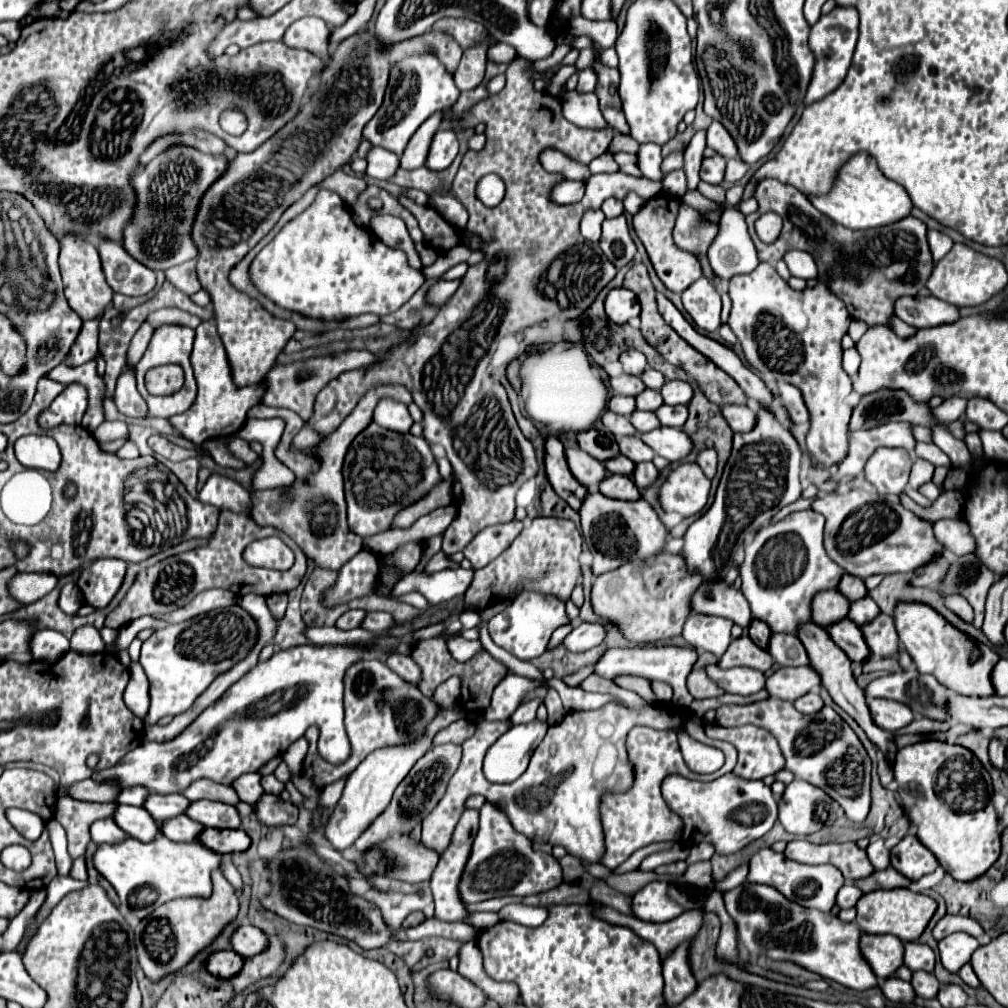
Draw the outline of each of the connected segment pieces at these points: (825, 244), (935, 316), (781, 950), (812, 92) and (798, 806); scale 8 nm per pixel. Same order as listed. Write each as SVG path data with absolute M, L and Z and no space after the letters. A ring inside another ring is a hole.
M772 178L758 182L754 198L758 200L758 210L746 216L746 224L756 244L758 258L776 268L778 262L770 262L770 248L798 248L810 252L818 266L818 280L846 304L854 320L866 322L868 328L878 324L890 326L894 302L900 296L916 296L926 286L926 280L934 270L926 242L926 226L912 216L874 230L848 230L810 206L800 190ZM764 212L776 212L784 220L782 232L772 244L762 242L754 232L754 222ZM862 242L870 242L870 256L868 250L862 252Z
M934 296L900 298L896 302L896 316L916 328L932 328L940 324L954 324L956 320L960 320L960 312L956 306Z
M742 884L723 893L728 914L738 926L738 940L750 954L766 954L772 960L796 962L822 978L830 978L852 990L868 990L878 984L876 974L860 952L860 928L852 922L842 922L832 912L804 908L786 900L778 890L764 884Z
M836 6L830 14L820 16L820 20L810 28L810 50L814 54L814 72L812 80L804 98L804 104L816 102L818 98L824 98L830 90L836 90L846 76L846 70L850 68L850 60L854 54L854 46L858 40L858 12L854 6Z
M798 778L786 786L784 796L780 798L778 818L786 832L806 836L818 832L830 816L834 822L834 812L838 808L838 802L832 800L824 790Z

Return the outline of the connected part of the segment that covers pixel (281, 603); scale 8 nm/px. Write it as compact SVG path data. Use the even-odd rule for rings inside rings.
M272 594L266 598L268 606L270 606L270 612L276 616L276 618L282 618L284 612L286 612L286 606L288 606L288 596L284 594Z

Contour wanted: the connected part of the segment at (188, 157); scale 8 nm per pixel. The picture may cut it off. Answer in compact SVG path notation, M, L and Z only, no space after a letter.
M170 146L138 170L130 178L130 186L136 194L136 206L122 232L124 250L154 272L164 272L196 258L198 248L192 240L192 224L204 192L222 178L228 168L226 164L228 158L222 154L206 154L190 146Z

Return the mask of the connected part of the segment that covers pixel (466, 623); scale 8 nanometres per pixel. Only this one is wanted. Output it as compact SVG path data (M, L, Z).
M464 611L459 615L459 619L464 629L478 627L480 630L484 630L487 627L476 611Z

